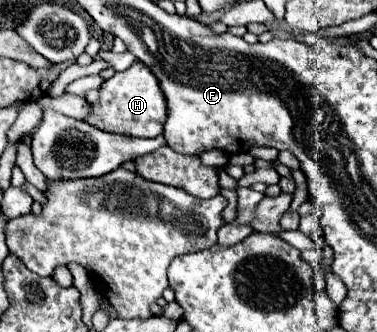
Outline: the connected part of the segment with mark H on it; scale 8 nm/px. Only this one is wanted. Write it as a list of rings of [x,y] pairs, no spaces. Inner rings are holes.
[[[138,60],[128,70],[116,72],[110,80],[102,84],[100,100],[92,106],[92,110],[94,114],[90,116],[90,122],[96,128],[140,138],[156,138],[158,134],[162,134],[164,122],[168,118],[168,104],[160,88],[160,80],[152,74],[150,68],[146,68],[146,64]]]

